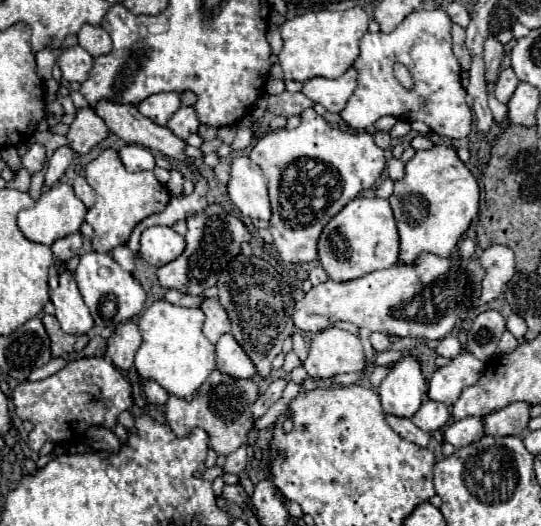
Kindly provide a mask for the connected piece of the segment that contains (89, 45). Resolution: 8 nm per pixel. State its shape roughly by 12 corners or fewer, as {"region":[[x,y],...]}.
{"region":[[84,25],[78,43],[92,55],[108,55],[112,39],[104,27]]}

